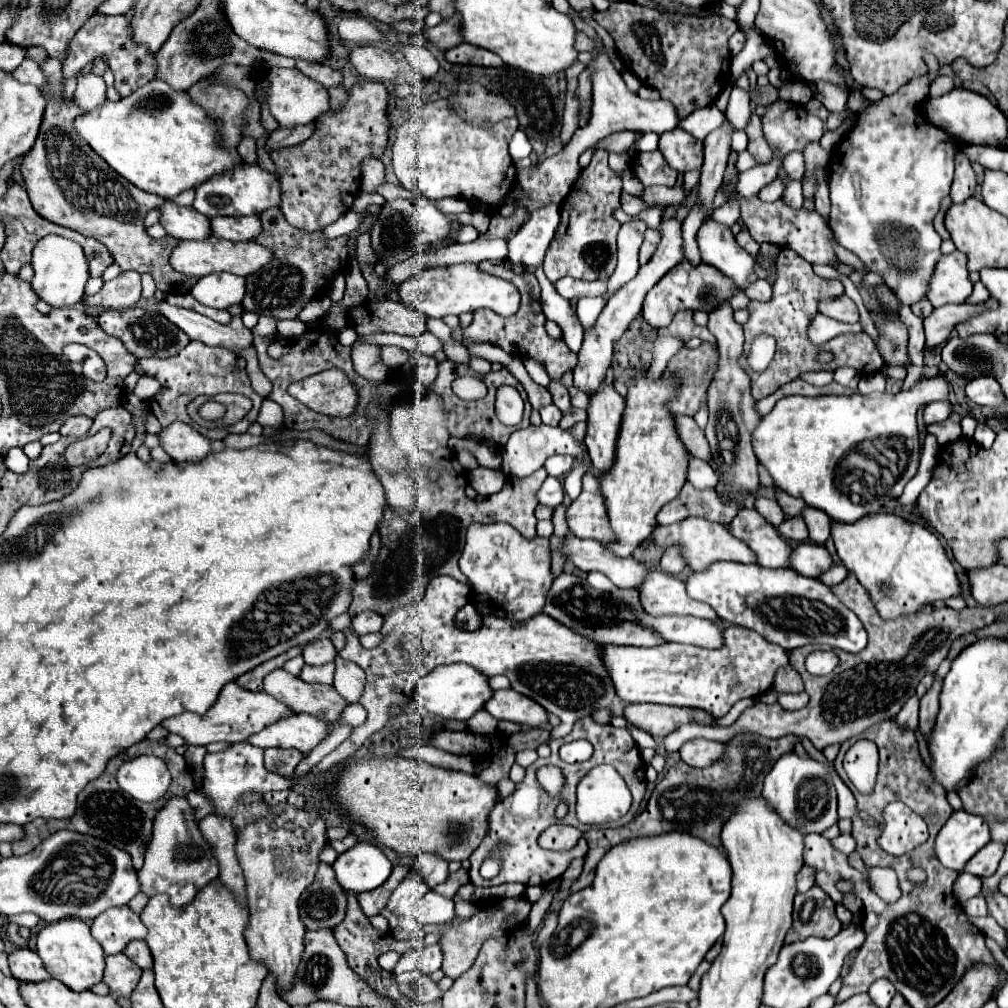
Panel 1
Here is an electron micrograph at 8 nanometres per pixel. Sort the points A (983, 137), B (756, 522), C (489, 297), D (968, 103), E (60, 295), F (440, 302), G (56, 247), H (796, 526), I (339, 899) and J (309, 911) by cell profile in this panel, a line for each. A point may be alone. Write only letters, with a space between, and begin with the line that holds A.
A D
B
C F
E G
H
I J

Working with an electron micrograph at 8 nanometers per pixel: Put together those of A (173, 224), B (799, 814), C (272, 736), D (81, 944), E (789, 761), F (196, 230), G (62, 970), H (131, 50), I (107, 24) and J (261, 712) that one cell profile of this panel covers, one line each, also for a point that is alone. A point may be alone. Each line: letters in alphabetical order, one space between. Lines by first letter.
A F
B E
C
D G
H I
J

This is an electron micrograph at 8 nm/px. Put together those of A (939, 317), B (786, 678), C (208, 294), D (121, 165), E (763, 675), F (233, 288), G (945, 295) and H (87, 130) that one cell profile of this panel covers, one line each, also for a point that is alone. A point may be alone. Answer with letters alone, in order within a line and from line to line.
A
B
C F
D H
E
G

